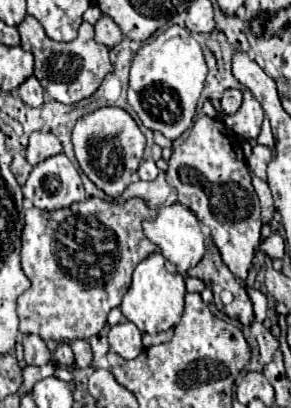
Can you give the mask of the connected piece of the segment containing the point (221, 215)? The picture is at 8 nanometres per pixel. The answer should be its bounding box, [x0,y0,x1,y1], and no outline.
[166,114,262,282]

